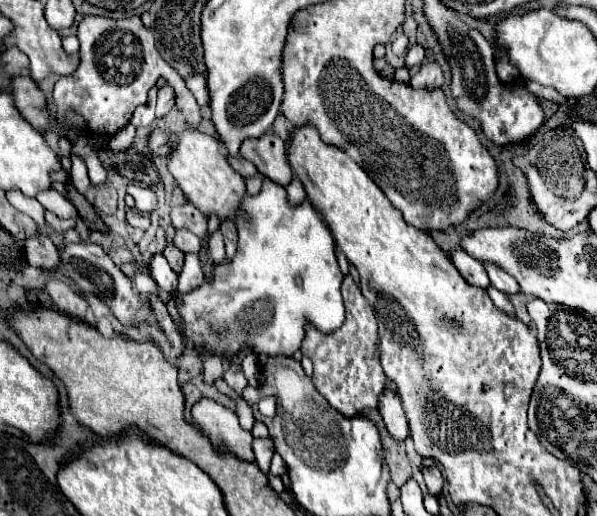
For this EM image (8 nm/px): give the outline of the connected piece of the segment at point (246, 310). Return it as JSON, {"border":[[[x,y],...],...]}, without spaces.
{"border":[[[265,178],[263,180],[263,188],[259,194],[255,196],[245,196],[243,200],[243,218],[237,220],[237,232],[239,232],[239,246],[237,246],[237,254],[233,256],[233,260],[223,260],[221,264],[215,264],[215,270],[213,270],[213,280],[211,282],[203,282],[201,284],[201,290],[193,290],[193,294],[185,294],[185,296],[179,296],[175,294],[175,302],[177,302],[177,308],[185,320],[185,330],[181,334],[187,336],[189,344],[197,346],[199,350],[203,350],[203,346],[213,346],[213,350],[217,350],[217,354],[225,356],[225,354],[233,354],[235,350],[243,352],[247,346],[251,346],[251,350],[257,350],[257,352],[263,352],[263,354],[269,354],[269,356],[277,356],[277,354],[283,354],[283,356],[293,356],[299,348],[301,348],[301,342],[305,338],[305,328],[311,324],[313,328],[317,328],[319,332],[333,332],[337,330],[343,320],[345,320],[345,308],[343,308],[343,300],[341,300],[341,282],[343,282],[343,274],[339,270],[339,264],[337,264],[337,258],[335,258],[335,240],[327,228],[327,224],[323,222],[321,214],[309,204],[309,200],[297,204],[297,206],[291,206],[289,200],[287,200],[287,192],[285,188],[277,186],[273,180]]]}

